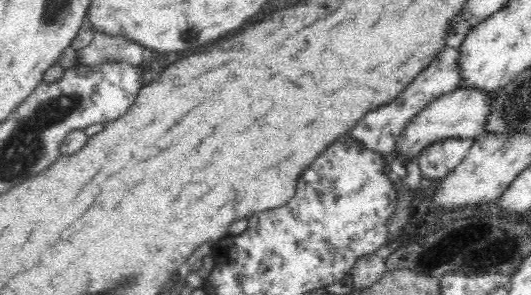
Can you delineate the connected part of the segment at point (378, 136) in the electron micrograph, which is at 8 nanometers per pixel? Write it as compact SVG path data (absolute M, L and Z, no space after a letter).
M443 47L441 53L405 87L405 91L400 93L399 97L379 107L376 111L369 111L369 114L365 115L365 118L357 122L357 125L348 132L349 136L355 138L357 142L361 142L365 148L371 151L380 154L394 154L395 145L397 145L399 137L403 135L405 127L411 123L411 120L421 111L424 111L429 103L459 87L459 83L461 83L459 57L461 57L461 52L459 52L458 47Z

